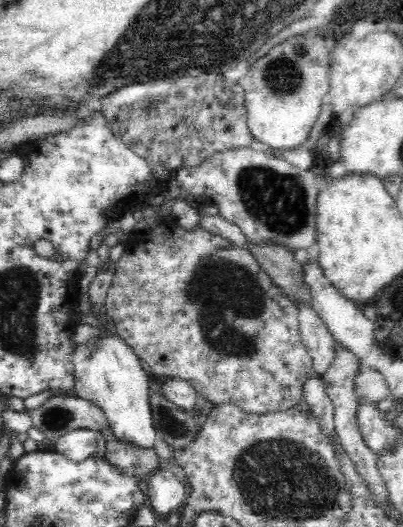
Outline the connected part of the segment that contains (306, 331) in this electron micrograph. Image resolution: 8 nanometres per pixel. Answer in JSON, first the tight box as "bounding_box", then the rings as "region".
{"bounding_box":[298,304,335,377],"region":[[[307,304],[298,305],[298,322],[302,344],[311,356],[311,368],[322,377],[335,359],[335,340],[318,314]]]}

